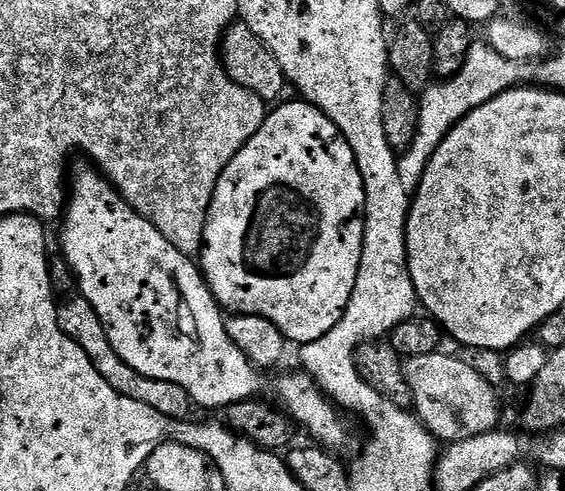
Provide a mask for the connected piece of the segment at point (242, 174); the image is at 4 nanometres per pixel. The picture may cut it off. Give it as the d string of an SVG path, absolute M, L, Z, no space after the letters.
M296 101L296 102L297 102L297 103L285 103L285 102L282 102L282 103L281 103L281 104L280 104L280 105L277 105L277 106L281 106L281 105L282 105L282 107L277 107L277 108L275 108L275 109L274 109L274 111L273 111L273 108L272 108L272 110L270 110L270 111L269 111L269 112L268 112L268 114L266 114L266 116L265 116L265 120L264 120L264 121L263 121L263 125L262 125L262 126L261 126L261 128L260 128L260 129L259 129L259 133L255 133L255 137L251 137L251 141L247 141L247 145L243 145L243 149L239 149L239 153L238 153L238 154L237 154L237 156L236 156L236 157L234 157L234 159L233 159L233 160L232 160L232 161L231 161L231 165L227 165L227 169L226 169L226 170L225 170L225 171L224 171L224 172L223 172L223 174L222 174L222 175L221 175L221 176L220 176L220 177L219 177L219 181L218 181L218 182L217 182L217 188L216 188L216 189L215 189L215 193L214 193L214 194L213 194L213 200L212 200L212 201L211 201L211 205L210 205L210 206L209 206L209 216L208 216L208 217L207 217L207 225L206 225L206 226L205 226L205 246L204 246L204 247L202 247L202 248L201 248L201 254L200 254L200 256L199 256L199 266L200 266L200 268L201 268L201 270L202 270L202 272L203 272L203 274L204 274L204 277L205 277L205 282L206 282L206 283L208 283L208 284L209 284L209 292L211 292L211 294L212 294L212 295L213 295L213 297L214 297L214 299L216 299L216 300L217 300L217 302L218 302L218 304L220 304L220 306L221 306L221 307L222 307L222 308L224 308L224 310L225 310L225 311L226 311L226 312L229 312L229 313L236 313L236 314L238 314L238 315L258 315L258 316L259 316L259 317L267 317L267 321L271 321L271 325L275 325L275 326L276 326L276 327L277 327L277 328L279 328L279 330L280 330L280 331L282 331L282 333L283 333L283 334L285 334L285 337L286 337L286 340L288 340L288 342L289 342L289 343L290 343L290 344L293 344L293 343L294 343L294 345L300 345L300 344L303 344L303 343L310 343L310 342L311 342L311 341L319 341L319 337L323 337L323 336L324 336L324 335L326 335L326 334L327 334L327 333L331 333L331 329L335 329L335 325L339 325L339 321L340 321L340 320L341 320L341 318L342 318L342 317L343 317L343 313L344 313L344 312L345 312L345 310L346 310L346 309L347 309L347 305L348 305L348 304L349 304L349 302L350 302L350 301L351 301L351 293L352 293L352 292L353 292L353 290L354 290L354 289L355 289L355 281L356 281L356 280L357 280L357 278L358 278L358 277L359 277L359 265L360 265L360 264L361 264L361 258L362 258L362 257L363 257L363 237L364 237L364 236L365 236L365 216L364 216L364 214L363 214L363 212L364 212L364 210L365 210L365 190L364 190L364 189L363 189L363 177L362 177L362 176L361 176L361 174L360 174L360 173L359 173L359 165L358 165L358 164L357 164L357 162L356 162L356 161L355 161L355 153L354 153L354 152L353 152L353 150L352 150L352 149L351 149L351 145L350 145L350 144L349 144L349 143L348 143L348 141L347 141L347 140L345 140L345 138L344 138L344 137L343 137L343 133L342 133L342 132L341 132L341 131L340 131L340 130L339 130L339 128L338 128L338 127L336 127L336 126L335 126L335 125L334 125L334 124L333 124L333 122L332 122L332 121L330 121L330 120L329 120L329 119L328 119L328 118L327 118L327 117L326 117L326 115L324 115L324 114L323 114L323 113L322 113L322 111L320 111L320 110L319 110L319 109L318 109L318 107L312 107L312 106L311 106L311 104L309 104L309 103L306 103L306 102L304 102L304 101Z

